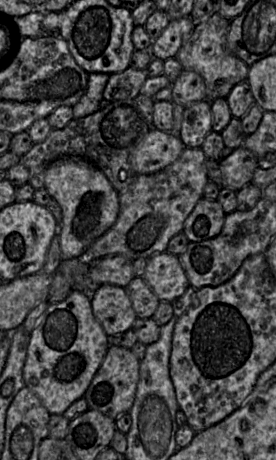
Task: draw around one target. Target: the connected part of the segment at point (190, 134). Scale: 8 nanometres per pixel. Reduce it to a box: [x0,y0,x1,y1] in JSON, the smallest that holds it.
[178,100,212,147]

